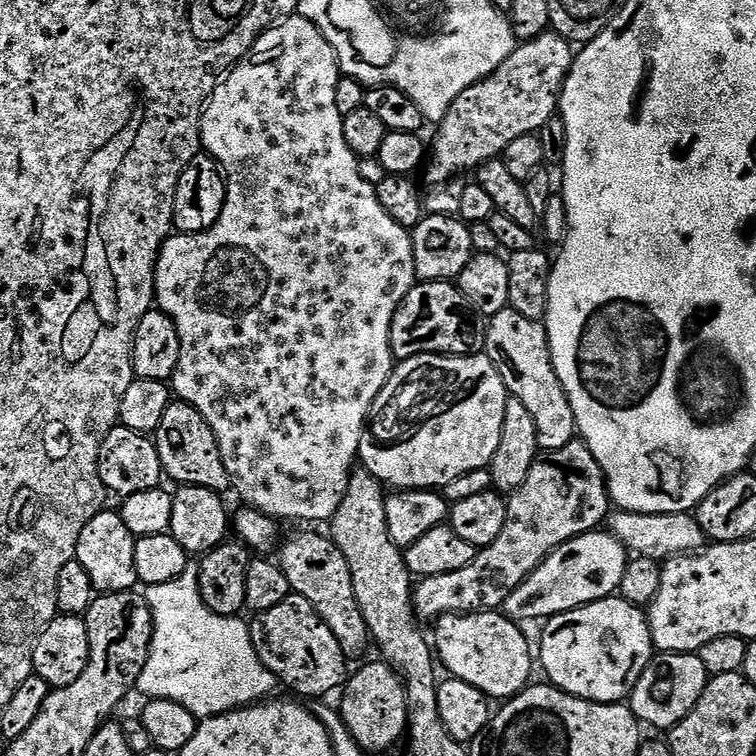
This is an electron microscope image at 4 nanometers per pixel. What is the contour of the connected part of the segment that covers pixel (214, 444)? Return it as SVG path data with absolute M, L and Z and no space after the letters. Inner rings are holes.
M169 403L166 414L162 414L162 422L154 433L154 443L165 477L169 481L177 480L175 483L180 486L202 486L221 494L229 491L228 471L222 462L222 450L218 450L218 438L214 430L210 430L206 418L202 418L202 414L198 414L198 410L194 410L189 404Z

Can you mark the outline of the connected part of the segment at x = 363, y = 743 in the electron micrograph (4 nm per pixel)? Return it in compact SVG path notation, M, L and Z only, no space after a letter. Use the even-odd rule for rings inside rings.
M383 662L376 664L361 663L360 669L349 675L343 689L338 711L350 738L358 742L365 754L384 752L405 739L408 730L408 695L404 680L397 672ZM364 664L364 665L363 665Z

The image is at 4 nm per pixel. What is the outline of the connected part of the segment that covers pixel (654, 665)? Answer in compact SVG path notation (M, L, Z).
M661 652L653 655L642 678L638 678L638 682L632 688L631 710L641 725L648 727L649 724L652 728L671 730L675 724L682 722L682 718L686 718L686 714L690 714L690 710L694 710L698 698L702 698L702 694L706 690L709 679L706 666L702 666L702 658L695 652Z

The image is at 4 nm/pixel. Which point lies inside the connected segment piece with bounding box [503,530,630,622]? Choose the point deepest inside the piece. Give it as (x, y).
(589, 568)

